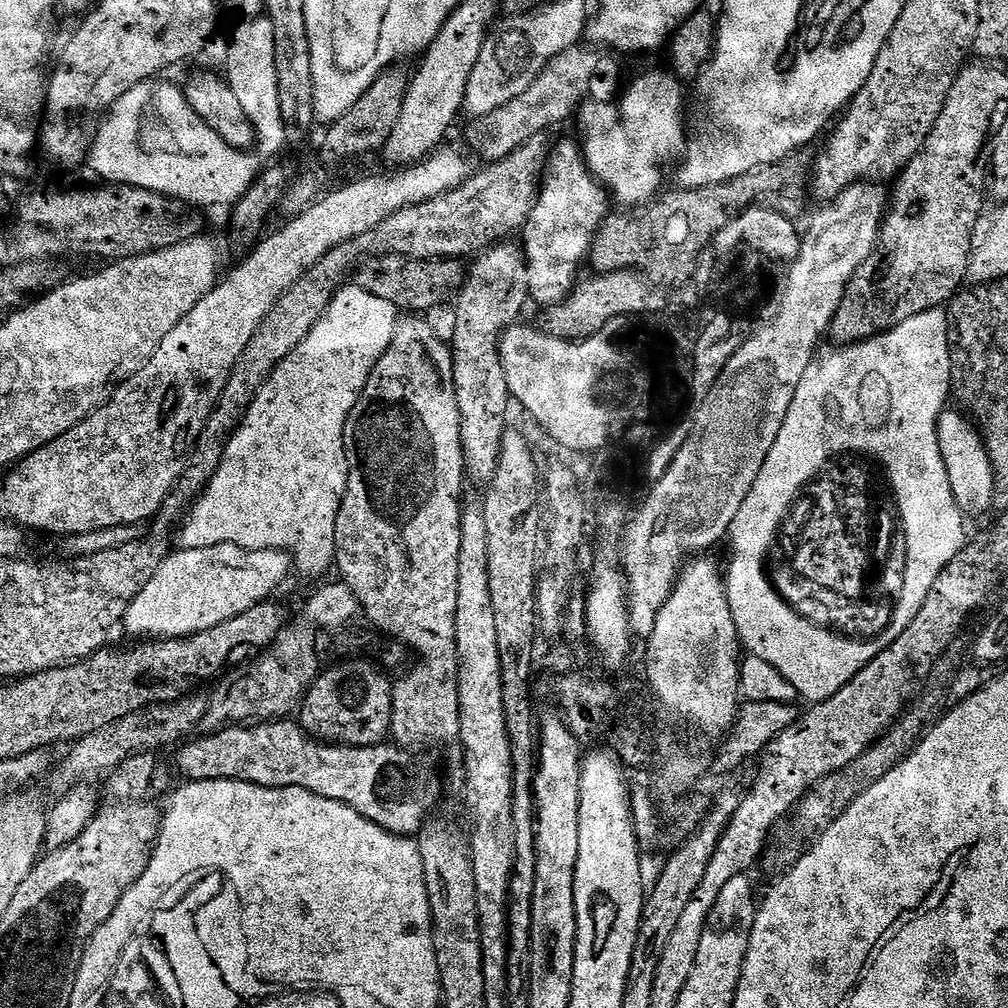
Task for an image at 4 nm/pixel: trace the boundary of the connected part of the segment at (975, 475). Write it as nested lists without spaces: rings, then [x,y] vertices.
[[[946,410],[940,415],[937,420],[938,442],[941,444],[946,473],[949,474],[950,486],[953,488],[958,506],[965,517],[984,516],[992,508],[992,499],[997,499],[998,496],[996,475],[980,429],[963,411],[960,412]]]

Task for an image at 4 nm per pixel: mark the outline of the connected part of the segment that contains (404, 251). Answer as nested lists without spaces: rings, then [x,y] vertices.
[[[532,142],[525,143],[512,155],[489,163],[485,172],[477,171],[452,192],[398,210],[398,214],[390,214],[386,222],[366,234],[331,248],[315,264],[315,271],[325,272],[328,276],[340,276],[350,271],[352,264],[359,262],[360,256],[368,256],[371,252],[385,252],[388,256],[421,262],[460,260],[463,256],[476,258],[492,245],[507,241],[511,232],[516,234],[523,229],[540,194],[546,160],[542,154],[540,157],[534,145]]]

